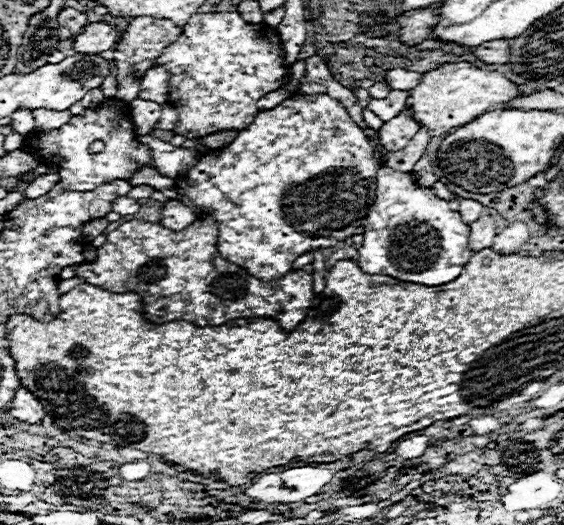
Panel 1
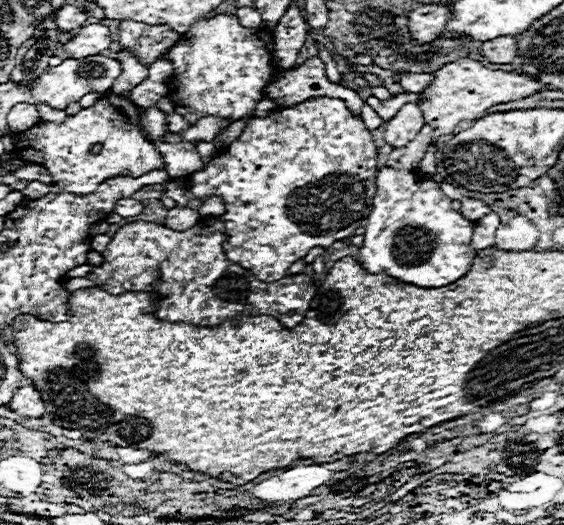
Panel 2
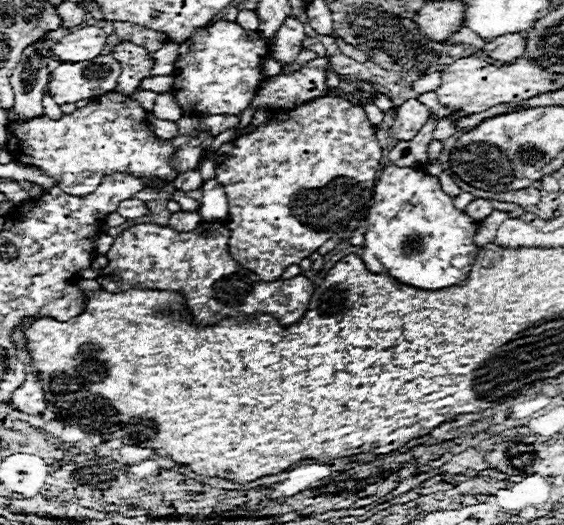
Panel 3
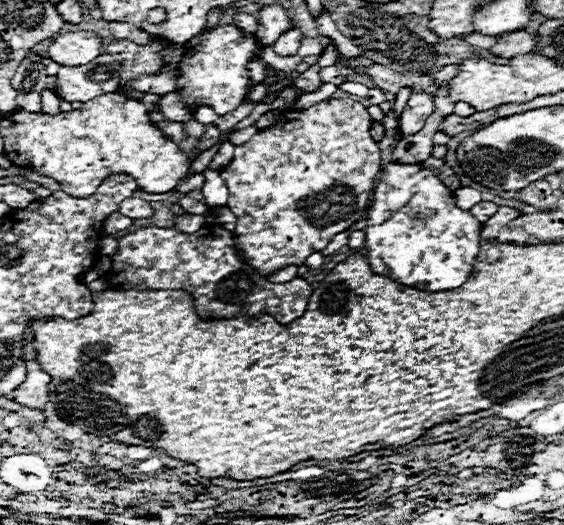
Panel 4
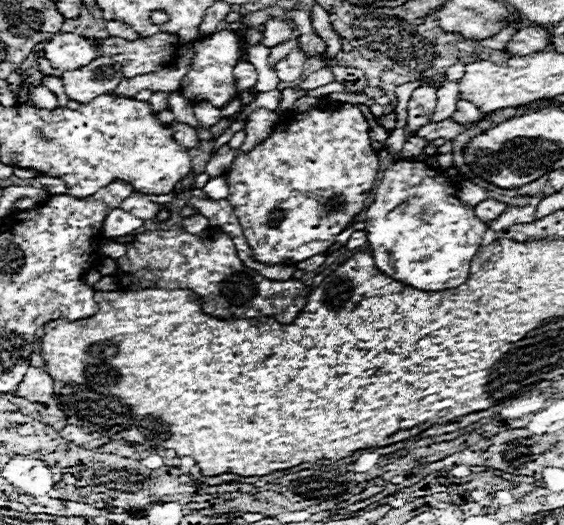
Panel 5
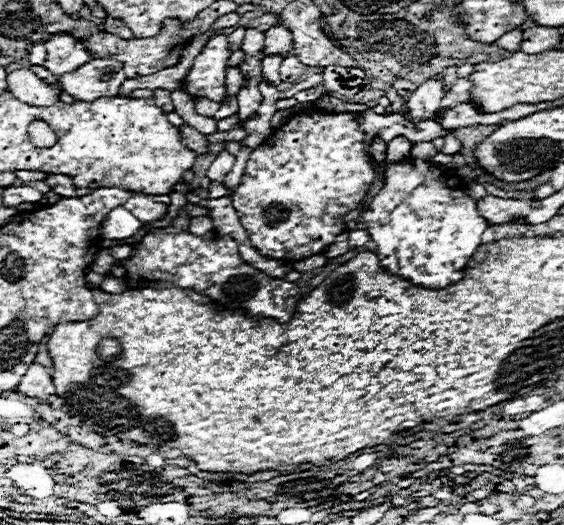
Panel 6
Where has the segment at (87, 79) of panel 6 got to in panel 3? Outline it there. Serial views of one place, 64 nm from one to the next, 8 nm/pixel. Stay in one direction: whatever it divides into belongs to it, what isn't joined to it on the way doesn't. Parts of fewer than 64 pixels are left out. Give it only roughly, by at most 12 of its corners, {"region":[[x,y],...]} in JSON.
{"region":[[112,56],[62,62],[46,84],[58,106],[108,94]]}

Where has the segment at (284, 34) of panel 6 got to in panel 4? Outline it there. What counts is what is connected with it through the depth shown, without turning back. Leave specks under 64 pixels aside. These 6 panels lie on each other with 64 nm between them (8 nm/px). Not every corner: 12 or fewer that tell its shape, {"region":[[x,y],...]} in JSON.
{"region":[[268,4],[258,14],[258,40],[272,46],[290,28],[288,10]]}

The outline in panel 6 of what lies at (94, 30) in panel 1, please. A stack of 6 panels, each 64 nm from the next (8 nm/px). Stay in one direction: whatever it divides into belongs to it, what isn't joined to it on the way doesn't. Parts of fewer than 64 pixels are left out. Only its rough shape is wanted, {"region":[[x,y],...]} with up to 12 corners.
{"region":[[56,34],[46,42],[46,70],[72,72],[94,56],[82,40]]}

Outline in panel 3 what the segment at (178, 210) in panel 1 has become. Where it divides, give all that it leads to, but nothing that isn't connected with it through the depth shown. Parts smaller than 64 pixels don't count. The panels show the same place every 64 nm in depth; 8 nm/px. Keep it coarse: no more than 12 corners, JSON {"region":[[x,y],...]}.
{"region":[[198,212],[170,214],[168,226],[190,232],[200,224]]}

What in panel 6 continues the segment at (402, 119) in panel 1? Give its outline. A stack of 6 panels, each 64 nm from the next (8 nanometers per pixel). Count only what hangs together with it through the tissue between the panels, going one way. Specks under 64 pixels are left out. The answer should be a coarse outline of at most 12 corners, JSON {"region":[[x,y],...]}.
{"region":[[442,78],[426,80],[408,96],[410,120],[430,120],[444,96]]}

